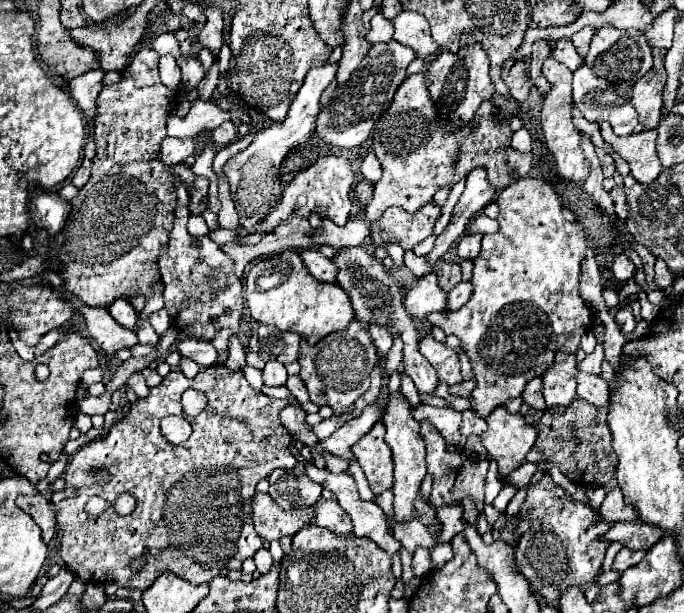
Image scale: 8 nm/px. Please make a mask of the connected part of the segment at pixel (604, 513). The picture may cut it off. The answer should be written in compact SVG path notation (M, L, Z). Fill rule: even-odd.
M616 487L612 489L600 511L598 511L600 519L606 521L606 523L620 523L620 521L638 521L636 519L636 511L632 511L632 507L624 507L624 497L622 497L622 491Z

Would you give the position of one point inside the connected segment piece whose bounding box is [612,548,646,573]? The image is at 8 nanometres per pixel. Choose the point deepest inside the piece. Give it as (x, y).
(625, 558)

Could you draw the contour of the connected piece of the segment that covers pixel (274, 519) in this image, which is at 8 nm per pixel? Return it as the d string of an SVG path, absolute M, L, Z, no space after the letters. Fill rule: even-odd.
M256 493L252 497L254 529L266 541L280 539L282 535L296 535L296 531L302 529L310 519L312 507L304 509L302 513L296 513L276 507L272 497L268 497L266 493Z

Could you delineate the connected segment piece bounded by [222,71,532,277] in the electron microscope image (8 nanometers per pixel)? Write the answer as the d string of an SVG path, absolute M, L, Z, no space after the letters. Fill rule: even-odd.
M424 71L404 79L404 83L394 95L390 109L376 121L376 127L370 135L374 141L372 149L382 163L384 175L374 185L374 197L366 207L366 215L350 217L344 227L334 225L330 219L322 219L322 225L318 229L312 229L310 235L292 233L284 243L278 241L272 233L268 233L264 239L253 245L238 241L228 242L222 245L222 251L234 259L236 275L242 277L242 271L250 261L262 255L280 253L284 245L288 249L316 249L320 245L340 249L348 245L360 245L364 243L372 223L378 221L384 209L396 205L408 213L416 213L432 201L434 193L440 187L452 187L454 183L466 179L466 175L476 167L486 169L486 177L496 189L504 189L510 183L518 181L532 167L532 153L520 153L512 147L502 147L506 141L512 139L512 129L498 113L494 113L492 101L480 103L472 123L466 123L456 131L448 131L446 127L448 119L442 119L438 115L438 105L432 103Z

